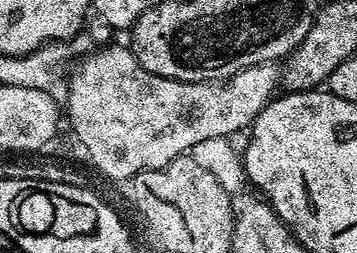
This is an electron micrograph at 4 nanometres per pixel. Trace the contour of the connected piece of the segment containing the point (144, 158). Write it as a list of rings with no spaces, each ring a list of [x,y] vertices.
[[[126,46],[107,47],[81,60],[79,68],[72,75],[70,72],[65,115],[71,118],[71,127],[80,145],[87,150],[92,165],[107,179],[131,181],[143,171],[156,171],[186,156],[194,147],[201,145],[201,141],[223,141],[226,135],[234,131],[246,132],[261,109],[265,109],[271,102],[276,94],[275,86],[278,88],[280,83],[281,67],[275,61],[241,69],[226,81],[182,83],[149,73]]]

